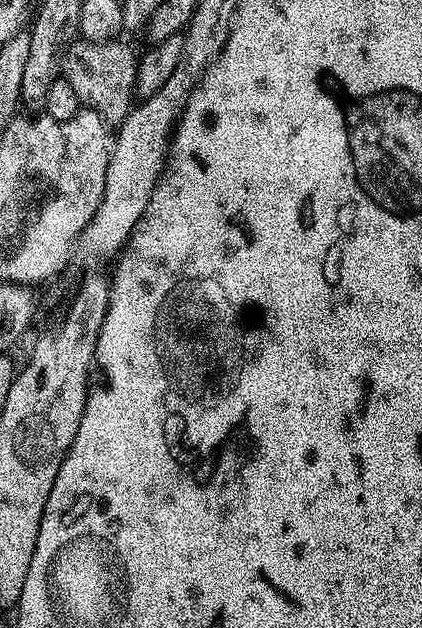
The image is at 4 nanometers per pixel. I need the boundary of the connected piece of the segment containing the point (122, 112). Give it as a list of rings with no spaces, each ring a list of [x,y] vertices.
[[[79,38],[69,45],[61,57],[62,79],[73,86],[80,105],[97,113],[111,126],[117,126],[126,118],[133,107],[135,96],[135,79],[139,65],[137,52],[123,43],[122,39],[89,42]]]

